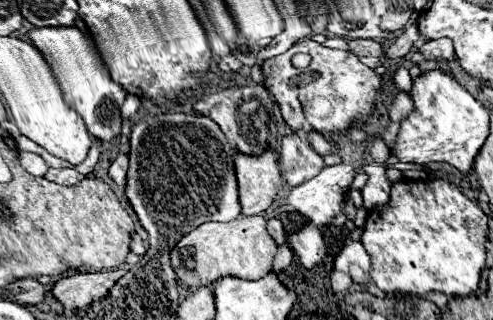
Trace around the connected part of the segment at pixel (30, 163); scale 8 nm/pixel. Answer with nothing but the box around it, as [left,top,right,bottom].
[21,151,49,177]

